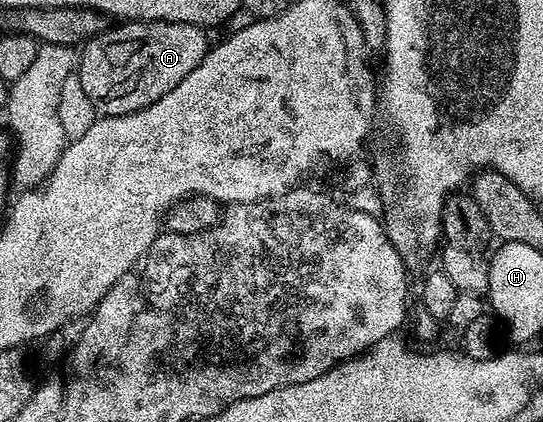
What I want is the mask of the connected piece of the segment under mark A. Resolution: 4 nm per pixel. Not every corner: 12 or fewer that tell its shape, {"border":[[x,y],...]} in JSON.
{"border":[[122,22],[76,74],[102,116],[144,110],[208,51],[197,24]]}

